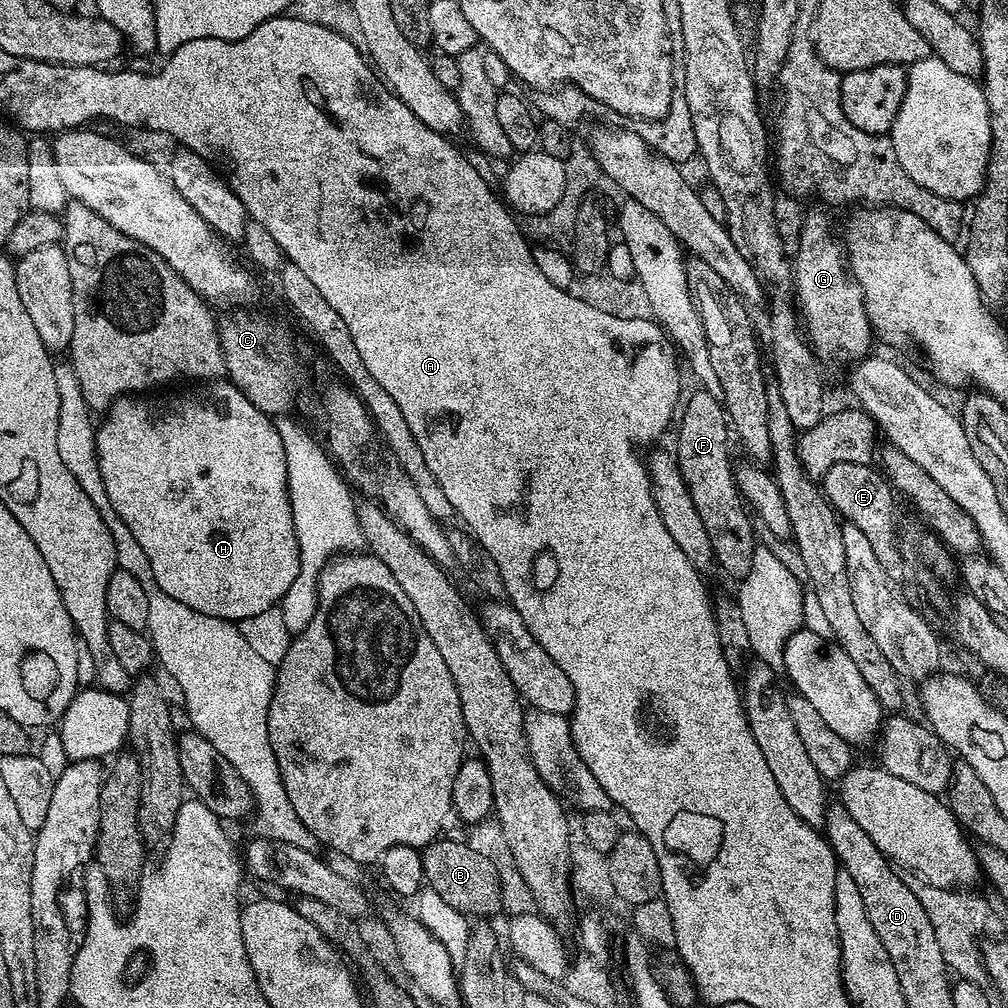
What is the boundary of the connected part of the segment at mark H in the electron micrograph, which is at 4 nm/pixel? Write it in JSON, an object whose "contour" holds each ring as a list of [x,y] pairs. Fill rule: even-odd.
{"contour":[[[208,382],[193,388],[196,388],[193,392],[176,396],[169,404],[147,404],[144,398],[133,398],[131,395],[117,398],[111,408],[107,409],[108,420],[99,421],[96,430],[96,457],[106,498],[110,498],[110,506],[114,506],[118,518],[122,518],[122,522],[126,522],[126,527],[130,529],[130,534],[134,534],[138,546],[142,546],[146,562],[150,562],[150,570],[154,570],[154,582],[158,582],[160,589],[170,594],[170,598],[182,602],[182,606],[190,606],[190,610],[239,622],[254,614],[262,614],[262,610],[277,607],[286,590],[294,586],[294,578],[298,578],[300,547],[288,497],[286,450],[282,446],[282,438],[273,417],[258,410],[258,406],[254,406],[254,402],[250,402],[250,398],[246,398],[246,394],[242,394],[242,390],[238,390],[235,384]]]}

